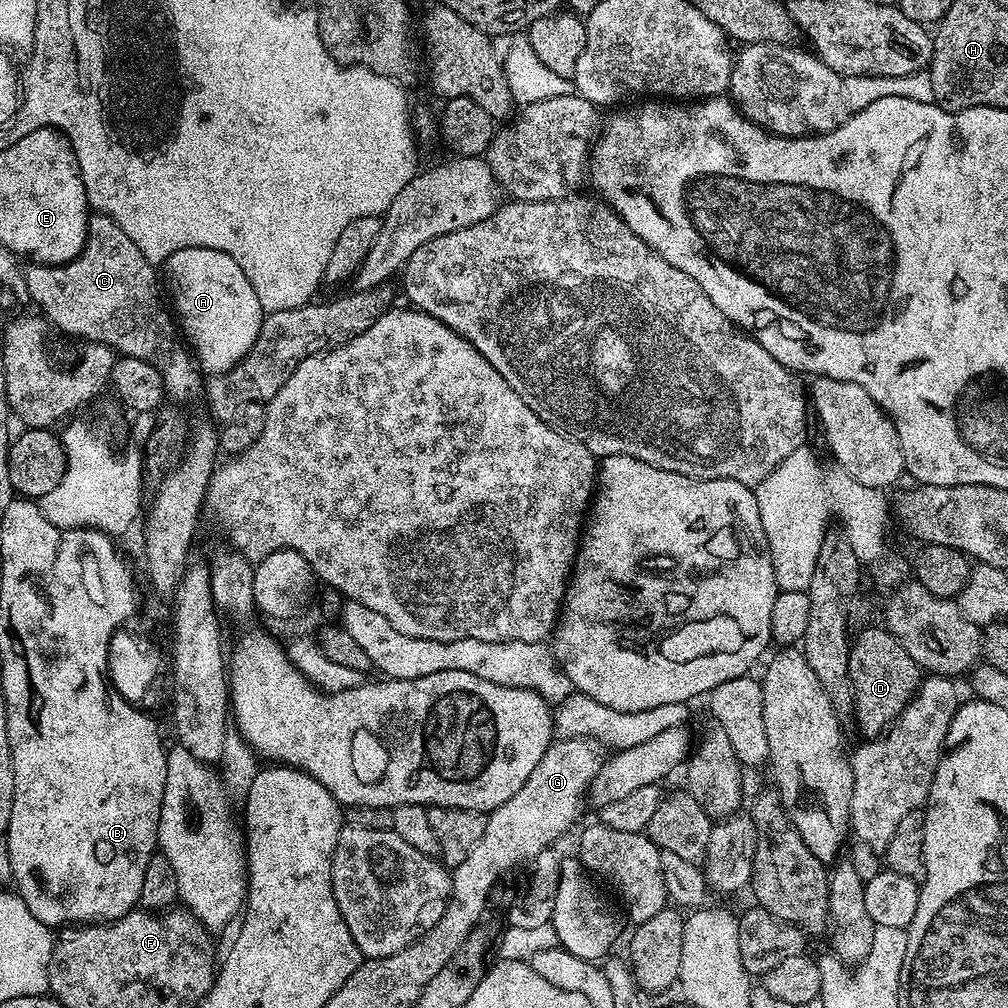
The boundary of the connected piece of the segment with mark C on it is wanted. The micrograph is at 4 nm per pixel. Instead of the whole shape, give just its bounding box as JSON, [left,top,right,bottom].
[24,214,202,400]

